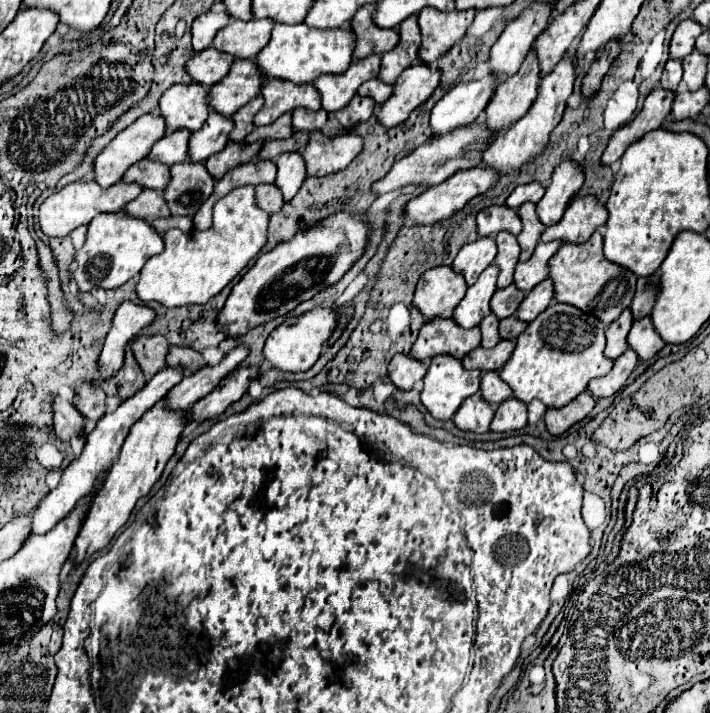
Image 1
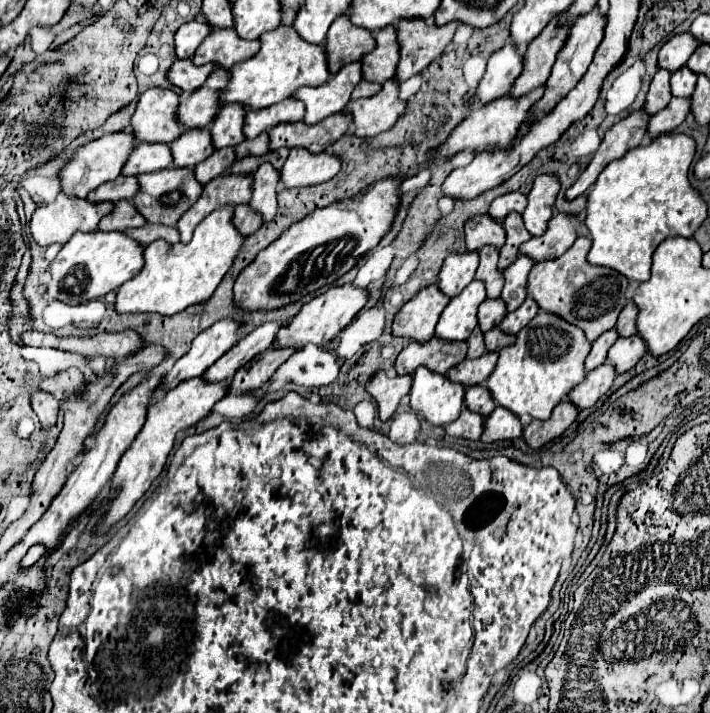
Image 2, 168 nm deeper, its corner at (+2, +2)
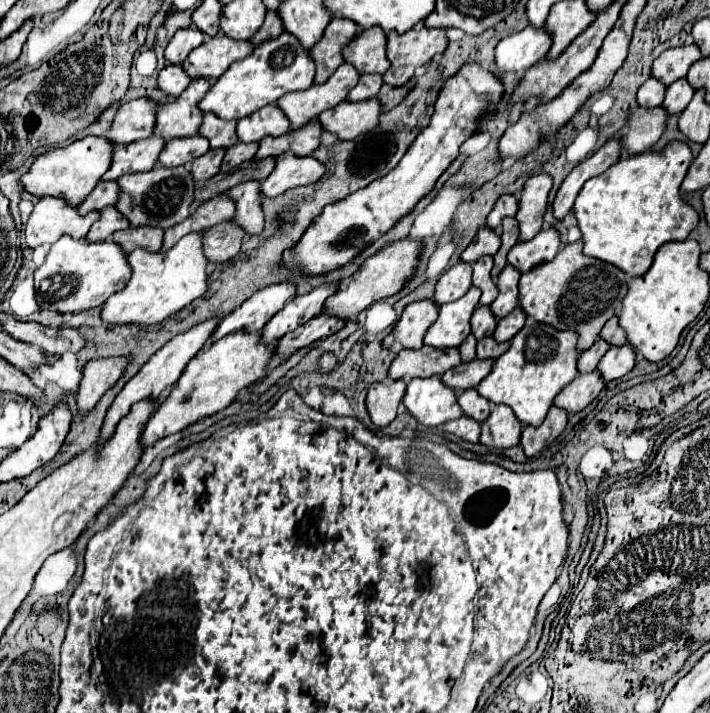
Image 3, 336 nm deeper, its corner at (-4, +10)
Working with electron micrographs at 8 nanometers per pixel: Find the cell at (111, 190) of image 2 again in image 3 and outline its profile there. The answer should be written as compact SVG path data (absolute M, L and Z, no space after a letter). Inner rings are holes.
M100 181L100 185L96 185L96 189L82 201L82 207L78 205L80 213L90 213L94 209L104 209L116 203L116 197L120 197L120 187L116 185L116 181Z

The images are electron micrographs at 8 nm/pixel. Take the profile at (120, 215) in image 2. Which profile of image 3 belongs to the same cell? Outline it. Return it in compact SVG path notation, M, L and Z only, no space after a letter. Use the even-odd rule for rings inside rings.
M116 207L102 209L102 217L92 225L92 229L88 233L88 241L104 241L114 231L126 229L126 227L128 227L128 221L124 221L124 217L120 217L120 211Z

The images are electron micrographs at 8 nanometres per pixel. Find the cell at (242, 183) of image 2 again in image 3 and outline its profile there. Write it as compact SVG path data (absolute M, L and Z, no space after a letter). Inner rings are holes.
M220 193L220 197L212 197L212 201L204 201L204 205L198 205L196 211L188 219L170 227L164 233L162 251L170 249L174 243L178 243L188 233L194 233L200 229L210 229L216 223L232 219L232 213L236 213L236 205L232 205L232 201L228 201L228 193Z

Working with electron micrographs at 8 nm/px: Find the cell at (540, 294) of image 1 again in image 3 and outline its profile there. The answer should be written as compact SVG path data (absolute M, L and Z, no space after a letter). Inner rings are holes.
M516 307L510 315L506 315L498 321L498 327L494 331L494 339L496 341L510 341L522 329L524 323L526 323L526 317L524 317L524 313L520 313L520 307Z

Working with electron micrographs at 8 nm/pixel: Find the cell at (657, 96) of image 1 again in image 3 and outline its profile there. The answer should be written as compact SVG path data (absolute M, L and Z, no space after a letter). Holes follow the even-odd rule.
M614 137L602 149L598 149L592 157L588 157L580 165L576 165L558 189L558 195L554 199L554 217L562 219L572 209L572 201L576 201L576 193L580 193L582 185L588 179L604 173L612 163L616 163L620 159L620 155L622 155L620 137Z

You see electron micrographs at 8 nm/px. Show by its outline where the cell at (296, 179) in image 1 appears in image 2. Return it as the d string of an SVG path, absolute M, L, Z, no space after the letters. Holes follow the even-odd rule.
M260 165L254 173L250 209L262 217L262 223L270 223L276 213L276 189L278 189L278 171L272 165Z

